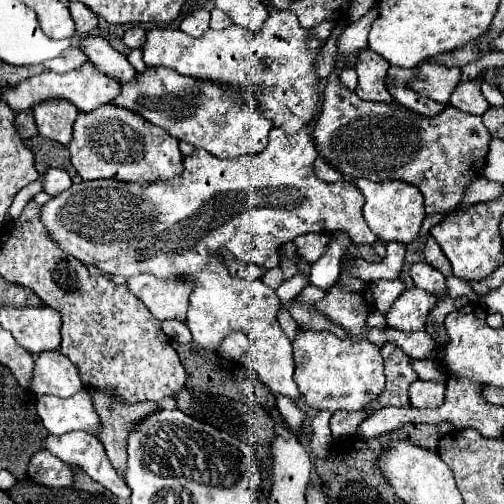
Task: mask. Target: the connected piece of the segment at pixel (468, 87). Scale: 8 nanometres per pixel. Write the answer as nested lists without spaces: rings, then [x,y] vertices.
[[[478,80],[472,82],[460,82],[456,86],[456,90],[452,92],[450,104],[458,110],[466,110],[470,114],[484,114],[490,104],[486,102],[486,98],[482,96],[482,90],[478,86]]]

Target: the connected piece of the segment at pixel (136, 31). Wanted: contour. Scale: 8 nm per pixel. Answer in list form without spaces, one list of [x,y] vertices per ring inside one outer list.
[[[134,26],[134,28],[128,28],[126,34],[124,34],[124,44],[128,48],[142,48],[144,46],[144,38],[146,38],[146,30],[140,28],[140,26]]]

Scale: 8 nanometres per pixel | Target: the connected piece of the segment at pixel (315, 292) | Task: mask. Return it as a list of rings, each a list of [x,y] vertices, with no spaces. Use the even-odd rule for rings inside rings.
[[[308,284],[296,298],[304,298],[304,302],[316,302],[316,300],[320,300],[320,298],[324,298],[324,290],[320,290],[320,288],[316,288],[316,286],[312,286],[312,284]]]

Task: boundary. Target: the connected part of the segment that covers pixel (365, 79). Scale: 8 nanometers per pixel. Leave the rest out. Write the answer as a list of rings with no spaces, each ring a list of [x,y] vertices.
[[[364,50],[356,62],[358,72],[358,86],[356,94],[362,100],[374,100],[374,102],[392,102],[390,92],[384,88],[384,81],[390,64],[384,58],[380,58],[372,50]]]

